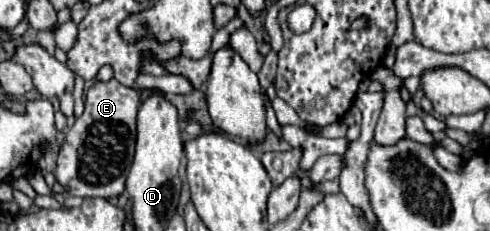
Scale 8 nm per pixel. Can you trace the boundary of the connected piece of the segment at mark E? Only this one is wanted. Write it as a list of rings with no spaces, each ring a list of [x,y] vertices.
[[[116,78],[108,82],[96,80],[88,88],[84,114],[76,118],[76,124],[66,132],[66,142],[58,154],[56,180],[68,194],[82,198],[112,198],[124,192],[134,158],[138,106],[140,96],[136,90],[116,82]]]

